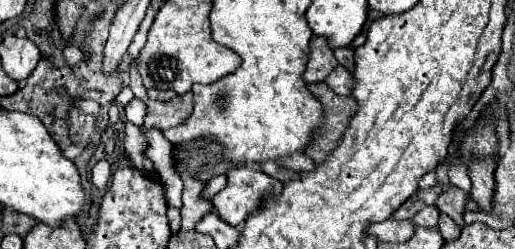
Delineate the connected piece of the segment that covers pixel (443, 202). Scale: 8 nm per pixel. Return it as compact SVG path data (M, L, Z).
M451 186L449 190L445 190L445 192L437 198L435 204L437 204L437 208L439 208L441 212L449 214L459 228L463 228L463 226L465 226L463 214L465 214L465 210L467 210L467 202L469 202L469 194L467 194L465 190L461 190L461 188Z

